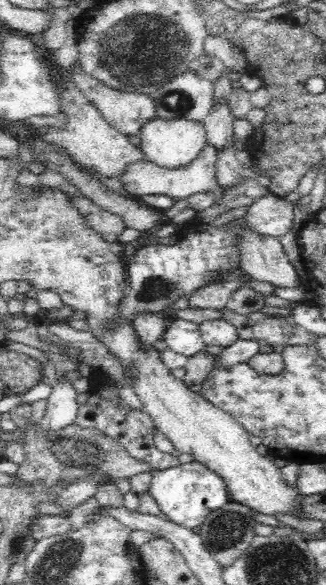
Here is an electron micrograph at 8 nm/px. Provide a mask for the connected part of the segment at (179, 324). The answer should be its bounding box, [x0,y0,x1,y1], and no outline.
[162,319,206,358]

